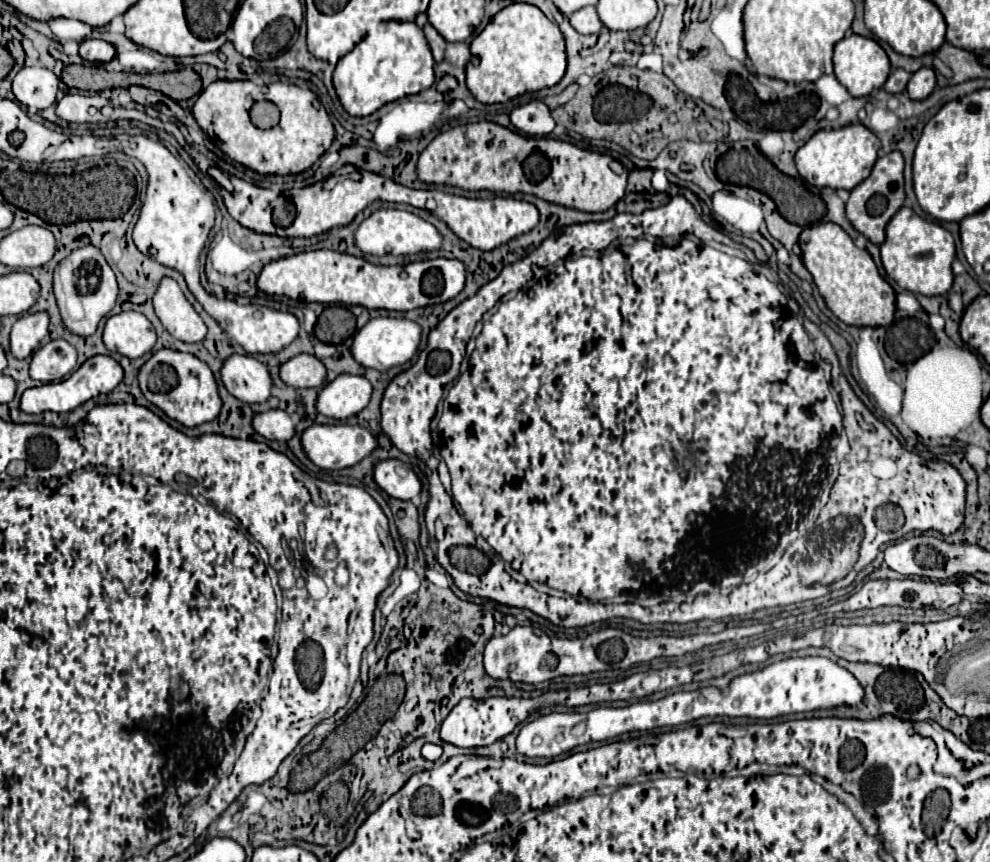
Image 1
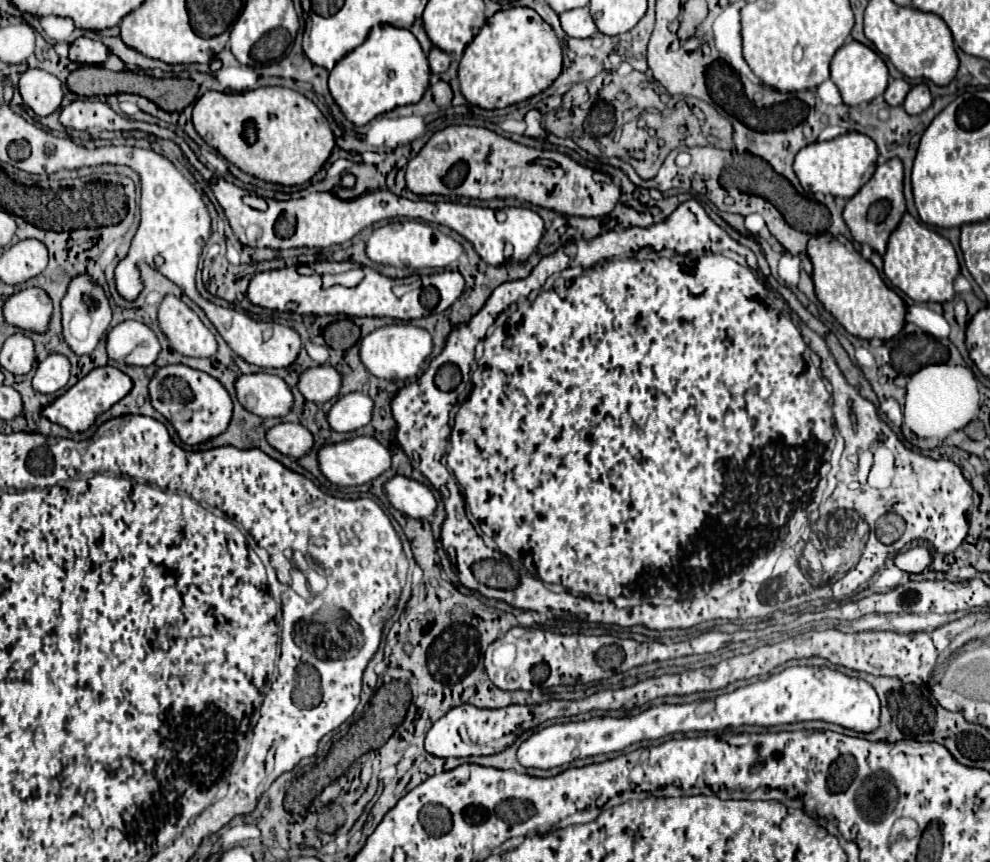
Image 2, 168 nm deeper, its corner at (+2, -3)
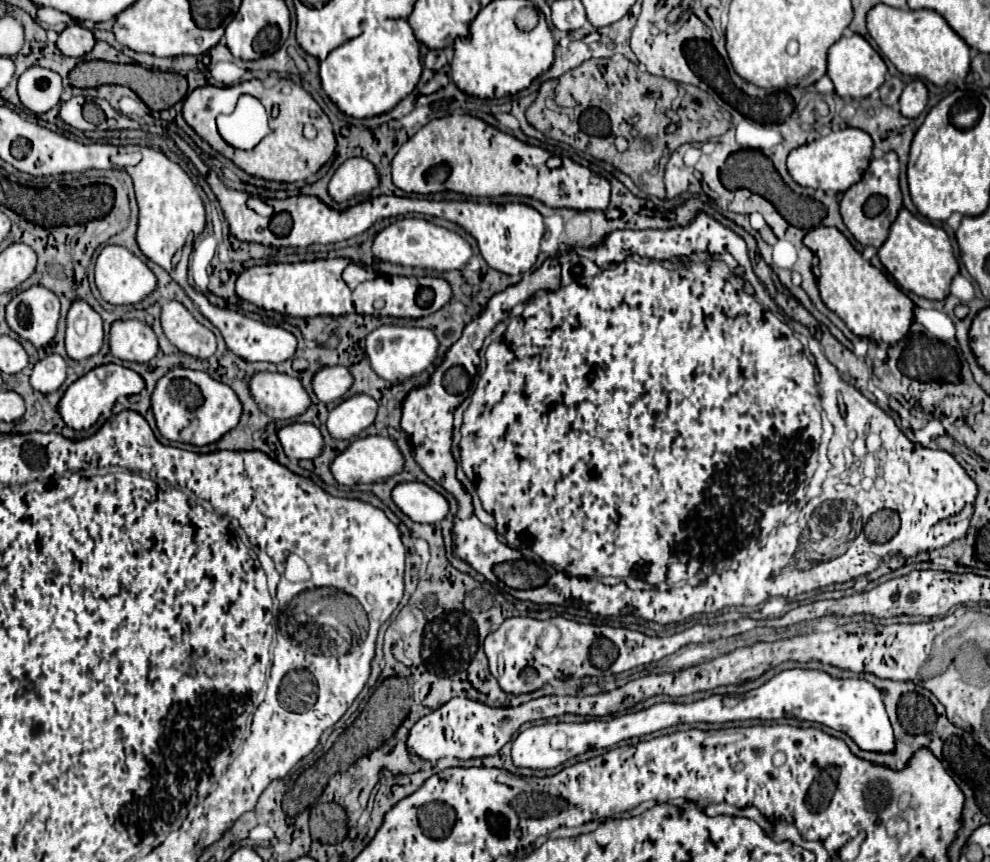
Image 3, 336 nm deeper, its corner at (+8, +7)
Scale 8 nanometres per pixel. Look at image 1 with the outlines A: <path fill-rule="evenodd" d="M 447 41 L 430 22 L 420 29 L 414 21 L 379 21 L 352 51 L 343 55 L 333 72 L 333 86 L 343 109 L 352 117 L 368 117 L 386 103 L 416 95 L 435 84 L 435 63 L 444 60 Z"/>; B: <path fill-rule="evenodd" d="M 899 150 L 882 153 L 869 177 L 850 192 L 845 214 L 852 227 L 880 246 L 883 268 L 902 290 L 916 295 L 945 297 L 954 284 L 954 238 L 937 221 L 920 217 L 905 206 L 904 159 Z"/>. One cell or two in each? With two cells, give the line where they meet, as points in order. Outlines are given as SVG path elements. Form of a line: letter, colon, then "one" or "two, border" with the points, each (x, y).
A: two, border (423, 29), (423, 35), (435, 62)
B: two, border (904, 206), (887, 222), (881, 245)

